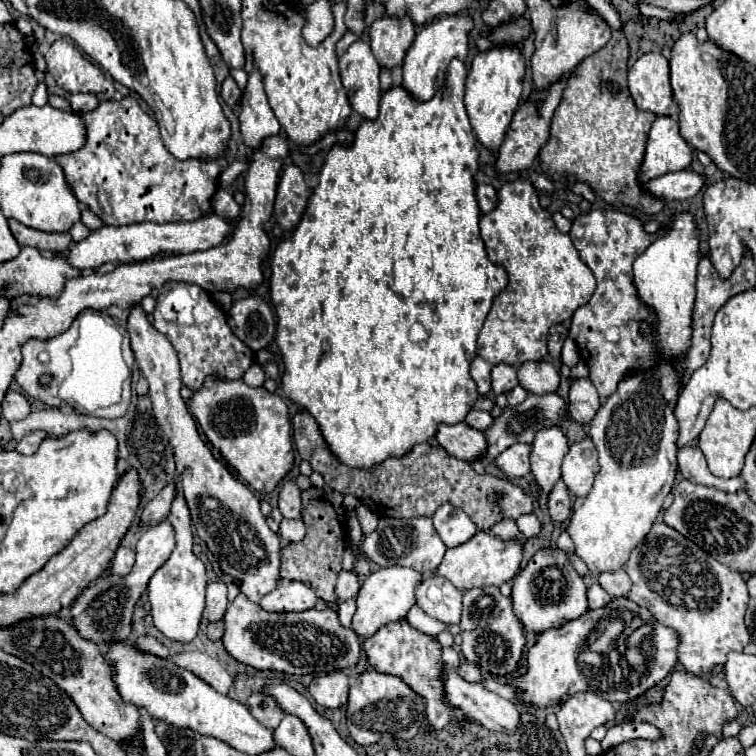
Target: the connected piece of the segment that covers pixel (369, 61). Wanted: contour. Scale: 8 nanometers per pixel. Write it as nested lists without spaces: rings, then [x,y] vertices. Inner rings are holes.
[[[355,41],[345,55],[339,57],[339,75],[349,95],[353,111],[365,119],[377,119],[381,89],[379,89],[381,67],[375,61],[367,41]]]

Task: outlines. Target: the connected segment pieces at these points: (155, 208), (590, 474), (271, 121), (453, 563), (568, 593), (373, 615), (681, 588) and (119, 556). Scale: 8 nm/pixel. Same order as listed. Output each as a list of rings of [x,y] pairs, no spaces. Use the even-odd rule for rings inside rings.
[[[125,97],[121,101],[105,101],[95,111],[85,113],[81,117],[87,123],[85,147],[81,147],[81,151],[75,151],[73,155],[59,155],[57,163],[63,167],[67,183],[71,185],[79,203],[87,205],[105,225],[123,227],[143,221],[195,221],[205,213],[211,213],[211,197],[217,189],[217,179],[221,171],[227,169],[225,159],[217,159],[211,163],[201,163],[195,159],[173,159],[173,155],[165,151],[157,121],[145,111],[141,111],[139,103],[133,97]]]
[[[587,437],[583,441],[573,443],[561,467],[561,479],[565,481],[567,489],[577,497],[587,495],[593,487],[593,479],[597,471],[599,471],[599,463],[597,463],[597,451],[593,441]]]
[[[257,69],[249,73],[247,87],[243,91],[239,121],[241,121],[243,141],[249,149],[257,149],[265,137],[275,135],[281,129],[277,117],[273,115],[273,109],[267,103],[263,77]]]
[[[479,531],[467,543],[453,547],[453,549],[447,549],[441,565],[435,569],[433,575],[449,579],[459,591],[467,591],[467,589],[473,589],[473,587],[485,587],[485,585],[487,587],[489,585],[499,587],[501,583],[505,583],[505,581],[509,581],[517,575],[519,563],[521,563],[521,557],[523,557],[521,549],[523,549],[523,541],[503,543],[495,535]]]
[[[561,549],[537,551],[527,567],[513,579],[513,609],[521,619],[525,631],[543,633],[551,627],[561,627],[571,619],[581,617],[587,611],[587,587],[583,577],[567,561]]]
[[[387,567],[387,569],[379,569],[375,573],[371,573],[359,591],[359,599],[357,599],[357,613],[353,617],[353,629],[361,635],[361,637],[373,637],[383,625],[405,619],[405,615],[409,613],[409,609],[415,605],[415,589],[423,583],[423,573],[413,569],[413,567]]]
[[[655,523],[651,527],[651,531],[647,533],[643,545],[639,543],[633,551],[629,561],[623,567],[627,571],[627,575],[633,581],[629,599],[635,603],[643,603],[647,601],[649,611],[657,617],[657,621],[665,627],[673,627],[679,633],[679,663],[693,675],[705,675],[711,673],[717,665],[723,665],[727,661],[727,653],[729,651],[743,651],[745,645],[751,641],[751,635],[745,627],[745,611],[747,611],[747,603],[749,603],[749,595],[747,595],[747,585],[745,579],[741,577],[741,573],[731,571],[727,565],[715,561],[713,557],[705,555],[697,545],[689,543],[681,533],[677,533],[675,529],[671,529],[665,523]],[[667,541],[673,541],[681,547],[679,555],[665,555],[669,551],[663,549],[663,545]],[[691,565],[699,565],[701,571],[695,573]]]
[[[119,547],[117,549],[117,553],[115,553],[115,559],[113,559],[113,573],[117,573],[117,575],[127,575],[129,571],[131,571],[131,567],[133,567],[133,563],[135,563],[135,551],[133,549],[129,549],[129,547]]]

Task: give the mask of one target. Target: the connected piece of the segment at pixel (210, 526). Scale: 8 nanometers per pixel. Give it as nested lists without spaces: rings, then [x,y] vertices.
[[[141,305],[131,309],[131,315],[127,319],[127,331],[131,337],[131,349],[135,353],[135,359],[139,363],[141,373],[145,375],[145,379],[149,381],[149,397],[153,403],[153,415],[157,419],[157,423],[161,425],[161,429],[165,431],[165,435],[169,437],[169,443],[173,447],[173,455],[175,455],[175,465],[177,469],[181,467],[181,489],[183,495],[187,499],[187,507],[191,511],[191,521],[195,527],[195,533],[199,535],[199,539],[205,541],[207,549],[213,553],[213,557],[217,559],[221,571],[225,575],[229,575],[233,581],[239,581],[239,591],[243,595],[247,595],[249,601],[259,603],[267,593],[271,593],[277,583],[279,583],[279,567],[281,567],[281,541],[279,535],[273,533],[259,509],[259,499],[257,495],[239,479],[235,479],[229,469],[225,469],[223,463],[219,463],[213,453],[209,451],[209,447],[203,443],[195,419],[193,415],[187,411],[185,401],[179,395],[181,389],[181,373],[179,373],[179,361],[177,361],[177,353],[173,351],[173,345],[165,339],[165,335],[161,335],[149,321],[145,311],[141,309]]]

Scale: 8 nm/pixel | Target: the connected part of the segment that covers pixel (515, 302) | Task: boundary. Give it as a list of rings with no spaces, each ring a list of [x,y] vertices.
[[[515,179],[515,181],[505,183],[497,191],[495,209],[481,217],[479,227],[481,227],[481,239],[485,241],[489,259],[493,263],[505,267],[505,271],[509,275],[509,283],[493,299],[493,307],[491,307],[491,311],[485,319],[485,325],[479,333],[479,339],[477,339],[477,351],[491,365],[507,363],[507,365],[519,367],[525,361],[541,361],[547,357],[549,327],[571,319],[573,313],[591,299],[591,295],[595,291],[593,273],[579,259],[579,253],[573,247],[571,237],[561,233],[555,227],[551,213],[539,205],[539,195],[529,179]]]

